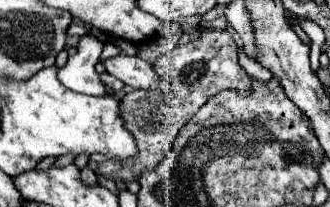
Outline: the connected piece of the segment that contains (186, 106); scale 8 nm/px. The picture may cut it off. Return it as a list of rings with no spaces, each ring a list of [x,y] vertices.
[[[204,29],[200,39],[188,43],[188,45],[178,45],[174,51],[178,53],[176,59],[178,67],[182,71],[176,71],[176,77],[172,79],[172,95],[158,93],[156,91],[128,91],[120,99],[120,115],[126,125],[126,129],[132,133],[138,153],[130,157],[130,161],[106,161],[102,155],[90,157],[90,167],[94,173],[102,173],[110,177],[112,181],[128,181],[128,179],[138,179],[140,173],[154,169],[164,155],[170,151],[180,127],[218,91],[224,89],[236,89],[242,93],[248,93],[250,89],[250,75],[240,67],[238,55],[236,55],[236,43],[230,37],[230,33],[220,31],[220,29]]]

